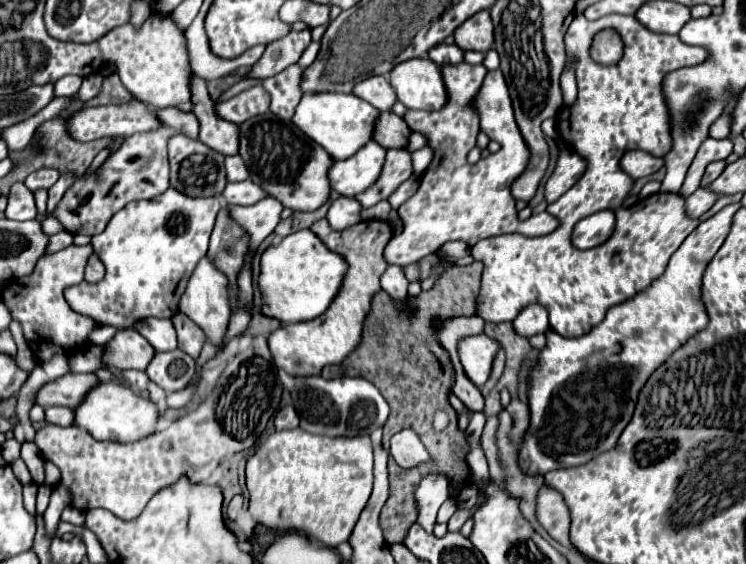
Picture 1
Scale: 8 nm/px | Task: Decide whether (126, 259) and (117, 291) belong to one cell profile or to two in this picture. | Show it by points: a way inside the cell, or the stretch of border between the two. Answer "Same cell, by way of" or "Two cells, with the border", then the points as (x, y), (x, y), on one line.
Same cell, by way of (122, 280), (114, 287)

